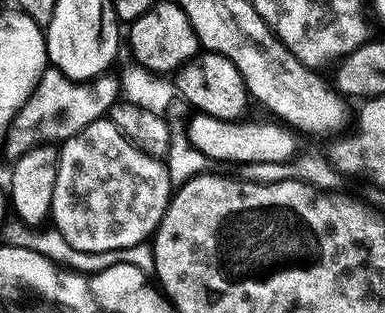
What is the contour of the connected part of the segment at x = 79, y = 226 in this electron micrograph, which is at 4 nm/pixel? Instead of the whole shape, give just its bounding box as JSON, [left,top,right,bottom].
[51,118,171,252]

